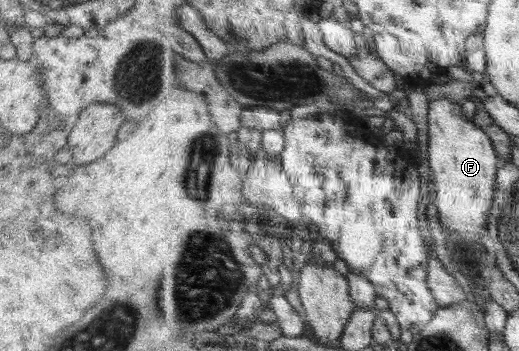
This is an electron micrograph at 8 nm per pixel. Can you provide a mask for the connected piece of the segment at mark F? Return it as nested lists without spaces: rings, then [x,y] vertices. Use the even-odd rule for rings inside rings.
[[[437,99],[430,103],[429,109],[429,160],[430,166],[436,176],[436,185],[438,192],[438,202],[440,219],[447,229],[447,235],[452,238],[459,238],[460,242],[489,242],[489,218],[492,217],[497,193],[497,184],[502,168],[500,155],[497,153],[492,136],[479,127],[472,120],[467,119],[463,113],[461,103],[453,103],[451,99]]]

